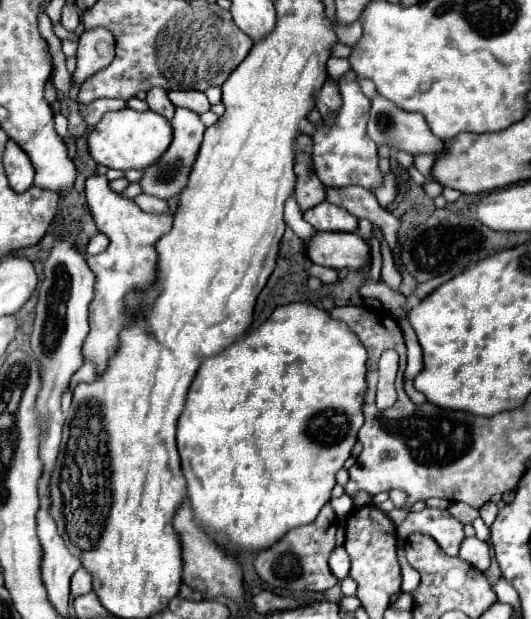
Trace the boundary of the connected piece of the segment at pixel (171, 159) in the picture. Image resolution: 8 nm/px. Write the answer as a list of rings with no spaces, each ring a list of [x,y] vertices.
[[[176,107],[176,113],[174,113],[174,119],[170,121],[170,125],[172,125],[172,131],[174,131],[172,145],[160,157],[158,163],[154,163],[152,167],[148,167],[148,169],[142,171],[142,179],[140,179],[142,193],[148,193],[148,195],[154,195],[154,197],[160,197],[160,199],[176,197],[186,187],[192,163],[194,163],[198,147],[202,143],[202,133],[206,129],[204,123],[200,121],[198,113],[194,113],[190,109],[182,109],[182,107]]]

